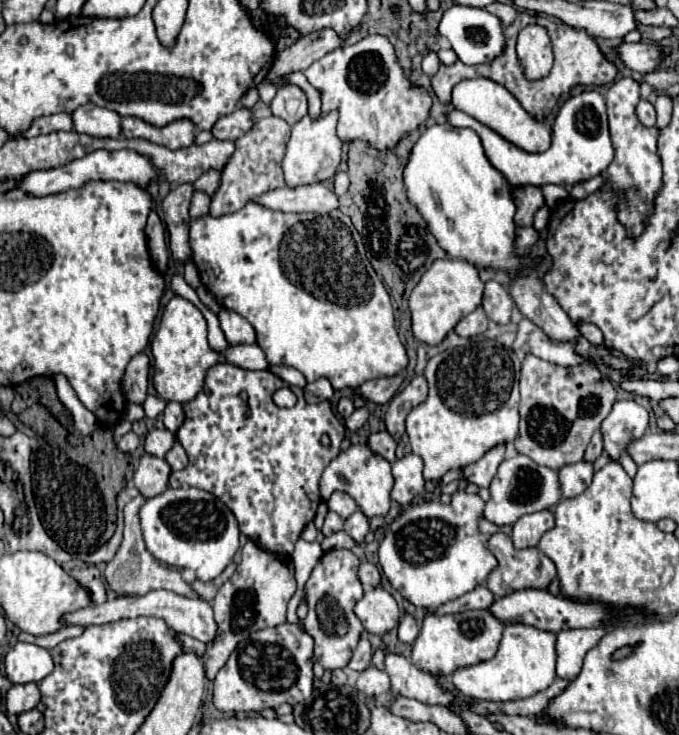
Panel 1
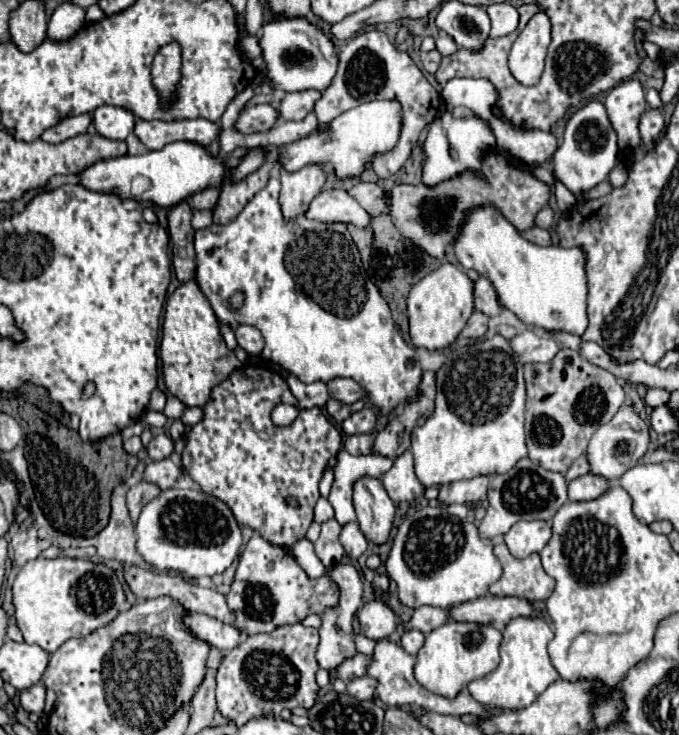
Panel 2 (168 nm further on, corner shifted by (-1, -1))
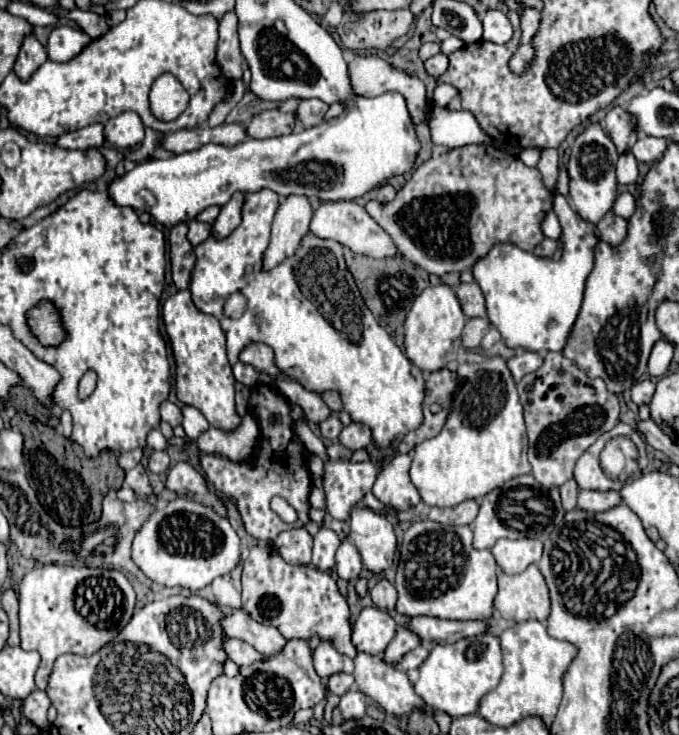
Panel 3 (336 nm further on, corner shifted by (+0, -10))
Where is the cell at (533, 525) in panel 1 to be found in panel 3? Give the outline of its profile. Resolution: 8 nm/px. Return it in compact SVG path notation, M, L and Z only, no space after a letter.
M536 538L522 540L498 540L490 548L498 568L504 574L520 574L532 562L538 562L542 556L542 542Z

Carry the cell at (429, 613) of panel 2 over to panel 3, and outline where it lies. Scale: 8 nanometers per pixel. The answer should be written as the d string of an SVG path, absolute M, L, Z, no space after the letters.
M398 628L396 636L392 638L392 642L388 644L388 648L384 652L384 662L398 664L402 660L402 656L408 654L412 648L416 648L418 644L420 644L420 640L408 628Z

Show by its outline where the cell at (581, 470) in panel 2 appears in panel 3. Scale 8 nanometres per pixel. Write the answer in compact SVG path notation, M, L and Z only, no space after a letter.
M568 480L566 484L560 486L560 496L562 496L562 506L564 510L574 510L576 508L576 498L578 498L578 486L574 480Z

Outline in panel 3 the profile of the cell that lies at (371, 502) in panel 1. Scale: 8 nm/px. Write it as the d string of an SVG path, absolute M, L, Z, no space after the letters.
M356 508L350 514L350 540L360 552L364 566L380 574L392 566L396 554L396 534L384 514L370 508Z

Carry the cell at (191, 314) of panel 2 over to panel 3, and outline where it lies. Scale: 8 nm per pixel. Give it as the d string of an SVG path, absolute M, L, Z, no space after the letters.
M180 290L172 294L162 306L164 326L172 344L176 360L176 394L182 404L198 408L210 426L232 432L240 424L240 416L234 406L234 376L232 366L226 358L226 336L214 316L200 312L192 298L190 290Z

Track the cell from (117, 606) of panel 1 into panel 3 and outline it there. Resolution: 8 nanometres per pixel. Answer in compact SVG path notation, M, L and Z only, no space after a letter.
M236 638L224 640L224 650L228 652L228 658L234 660L238 666L250 666L258 660L266 660L264 654L256 652L250 644L246 644L242 640L236 640Z

